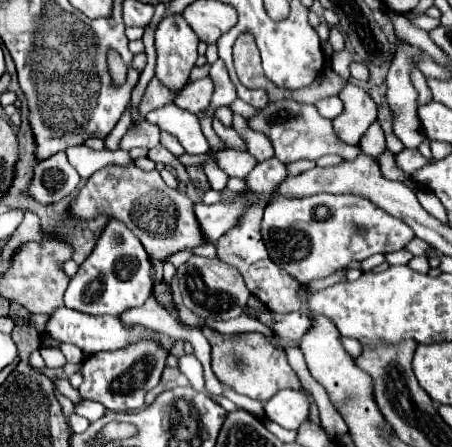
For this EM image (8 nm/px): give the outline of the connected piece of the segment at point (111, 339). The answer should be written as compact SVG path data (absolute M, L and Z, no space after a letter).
M58 307L50 315L50 319L46 323L46 333L58 343L72 343L72 345L80 347L86 355L92 355L96 351L114 351L114 349L120 349L122 345L130 345L130 341L140 341L142 337L154 337L168 351L172 349L172 345L176 341L164 333L154 333L154 331L144 329L144 327L126 329L118 317L90 317L86 313L78 313L78 311L68 309L68 307Z

